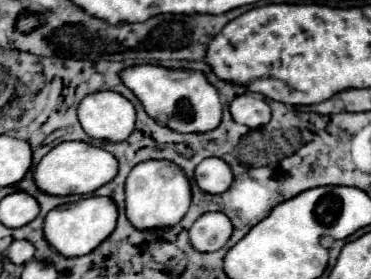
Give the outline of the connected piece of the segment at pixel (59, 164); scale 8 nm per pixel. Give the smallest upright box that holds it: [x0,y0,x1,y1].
[33,142,117,196]

